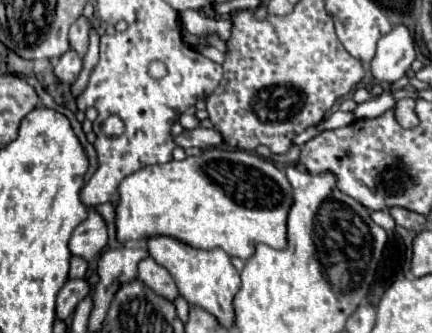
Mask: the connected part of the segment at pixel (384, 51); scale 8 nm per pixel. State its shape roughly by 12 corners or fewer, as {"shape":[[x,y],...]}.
{"shape":[[398,23],[378,41],[372,75],[394,83],[414,57],[412,35]]}

